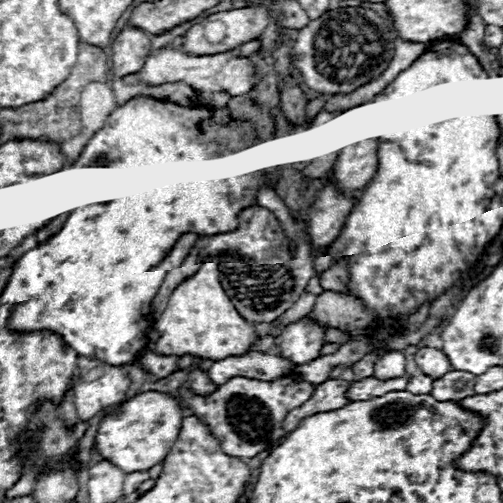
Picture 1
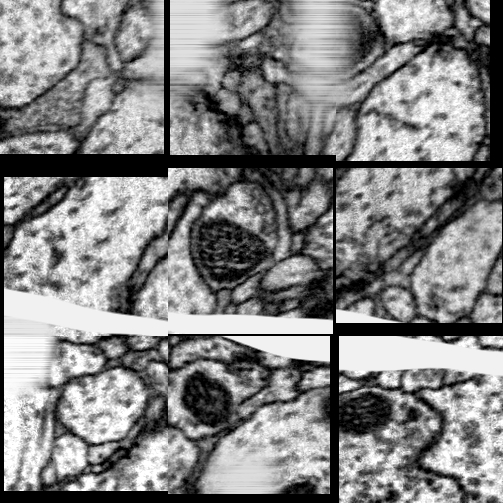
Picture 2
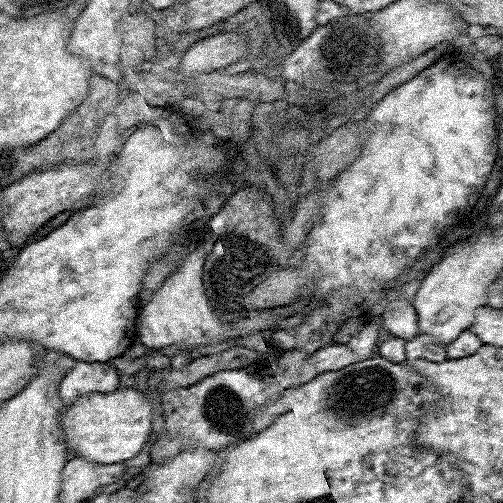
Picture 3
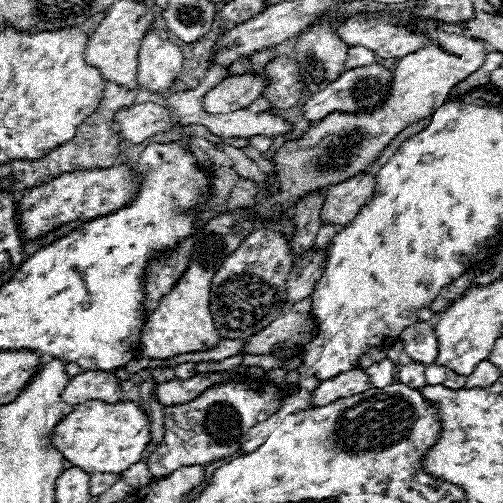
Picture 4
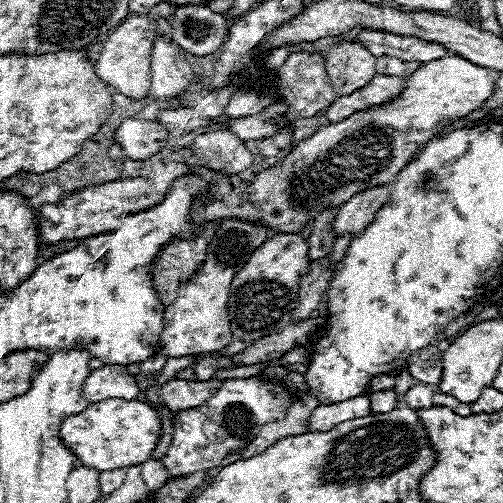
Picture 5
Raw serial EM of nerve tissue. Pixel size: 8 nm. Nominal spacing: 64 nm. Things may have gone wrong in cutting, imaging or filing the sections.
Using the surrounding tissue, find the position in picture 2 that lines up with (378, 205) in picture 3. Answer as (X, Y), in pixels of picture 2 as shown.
(374, 193)

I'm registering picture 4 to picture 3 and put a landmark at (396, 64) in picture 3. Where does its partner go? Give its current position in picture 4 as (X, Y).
(421, 110)

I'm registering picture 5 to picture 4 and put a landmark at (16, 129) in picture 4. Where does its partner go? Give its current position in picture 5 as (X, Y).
(26, 142)

